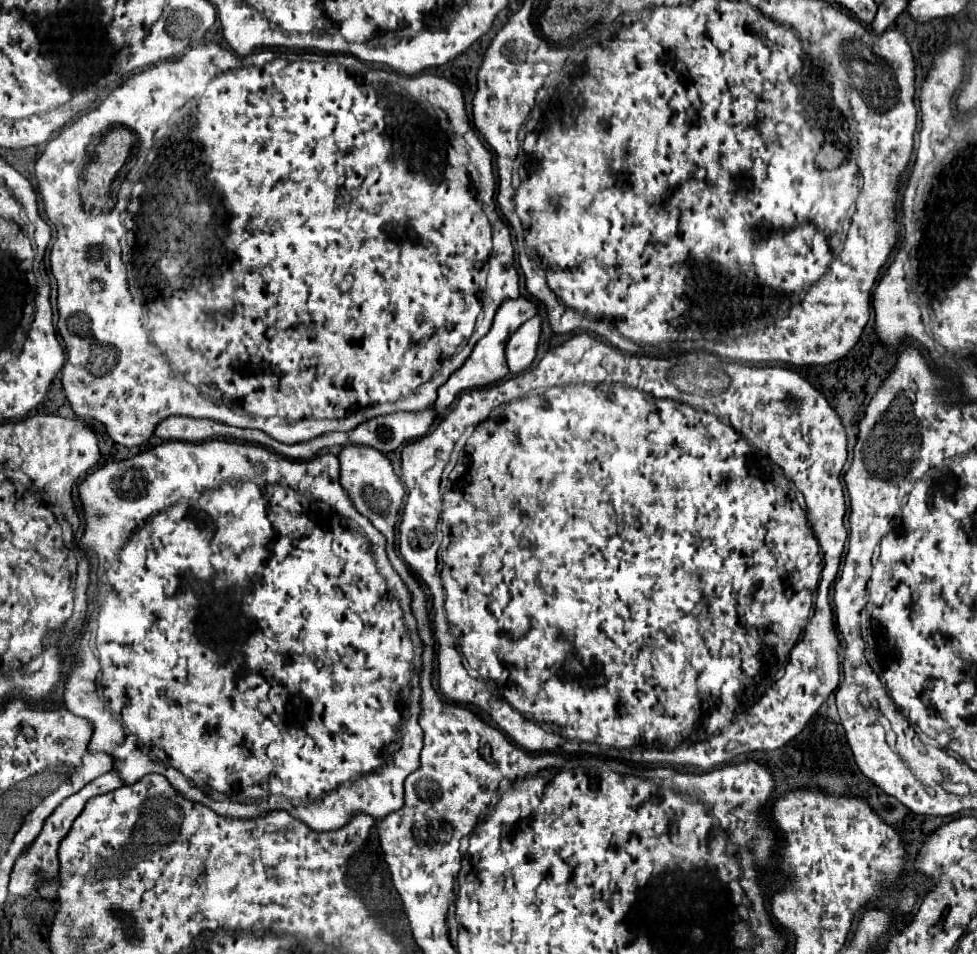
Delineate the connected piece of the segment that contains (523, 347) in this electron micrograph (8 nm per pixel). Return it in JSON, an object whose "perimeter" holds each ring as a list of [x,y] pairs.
{"perimeter":[[[533,316],[521,328],[509,338],[507,344],[507,364],[511,374],[519,374],[529,368],[529,364],[535,360],[537,344],[541,336],[541,316]]]}

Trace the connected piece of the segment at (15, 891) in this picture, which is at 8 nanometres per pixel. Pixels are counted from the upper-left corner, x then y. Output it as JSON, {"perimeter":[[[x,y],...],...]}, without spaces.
{"perimeter":[[[113,770],[113,772],[107,772],[105,776],[99,776],[97,780],[89,782],[81,792],[69,796],[69,800],[65,800],[59,808],[55,808],[55,812],[45,820],[43,824],[43,830],[39,832],[39,836],[33,840],[33,844],[29,844],[25,848],[25,852],[15,860],[15,866],[13,866],[13,872],[11,872],[11,882],[9,882],[9,892],[13,896],[29,896],[29,892],[37,886],[39,882],[39,876],[37,872],[43,872],[47,876],[57,876],[59,874],[59,856],[57,856],[57,850],[59,850],[59,844],[61,840],[67,836],[67,832],[71,830],[71,824],[75,822],[75,818],[81,814],[83,806],[87,804],[89,798],[93,796],[99,796],[99,794],[107,794],[111,790],[117,790],[121,788],[123,782],[121,782],[121,776]]]}

